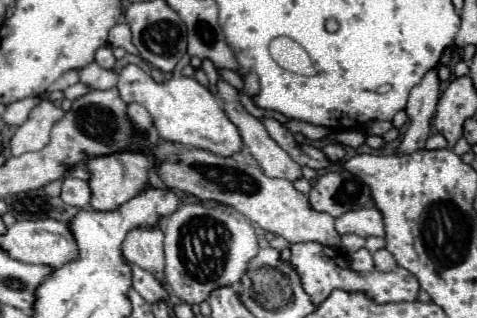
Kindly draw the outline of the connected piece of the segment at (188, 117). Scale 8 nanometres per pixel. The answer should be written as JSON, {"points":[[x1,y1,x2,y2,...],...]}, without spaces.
{"points":[[126,65,118,75,116,89,124,103,140,103,148,109,154,121,154,129,164,141,200,147,222,157,230,157,242,149,242,139,236,125,226,117,218,99,194,77,180,75,158,83,138,65]]}

